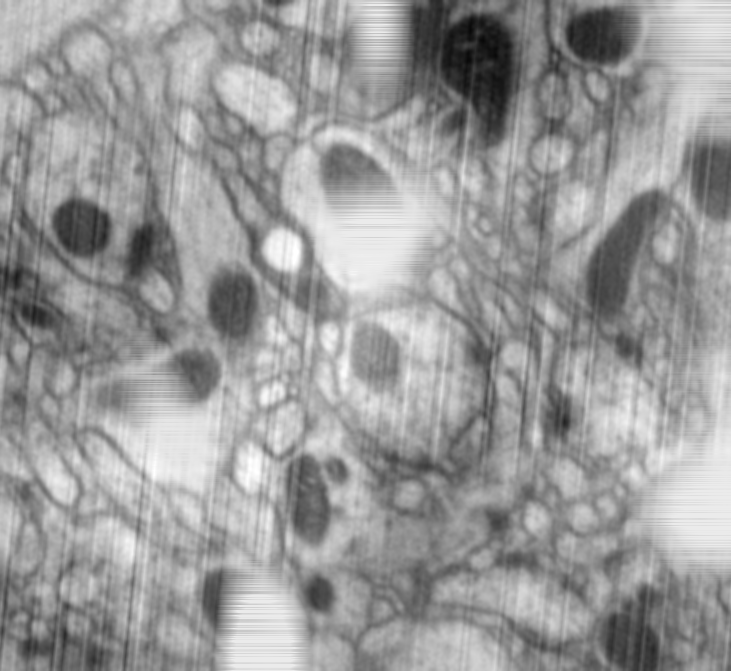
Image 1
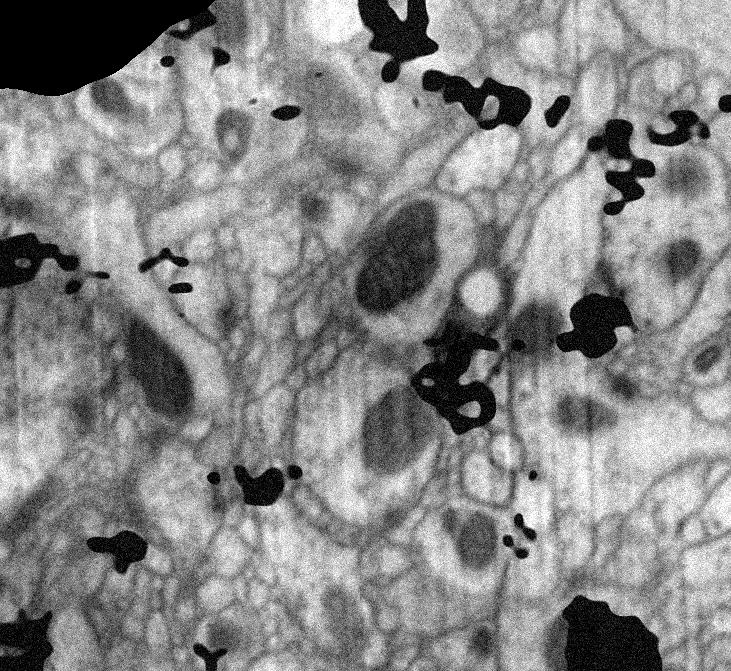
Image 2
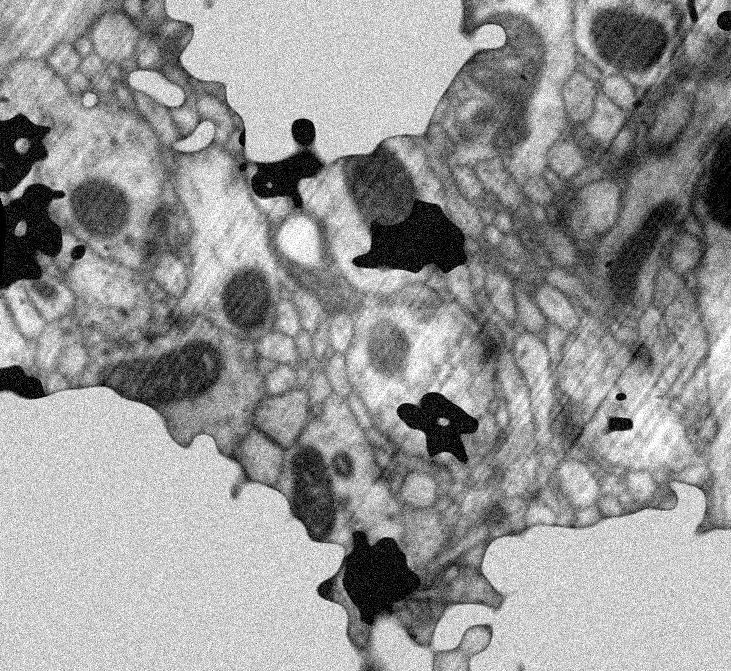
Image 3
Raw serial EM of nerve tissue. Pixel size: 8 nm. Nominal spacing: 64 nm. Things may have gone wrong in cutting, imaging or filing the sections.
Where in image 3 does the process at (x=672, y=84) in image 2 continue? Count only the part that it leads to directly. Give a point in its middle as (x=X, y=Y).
(x=113, y=38)

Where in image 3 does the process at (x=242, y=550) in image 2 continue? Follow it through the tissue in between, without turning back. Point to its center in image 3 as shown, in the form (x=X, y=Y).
(x=581, y=489)

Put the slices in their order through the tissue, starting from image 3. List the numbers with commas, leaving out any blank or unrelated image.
3, 1, 2

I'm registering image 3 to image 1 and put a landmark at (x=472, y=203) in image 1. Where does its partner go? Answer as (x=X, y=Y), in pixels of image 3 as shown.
(x=490, y=201)

